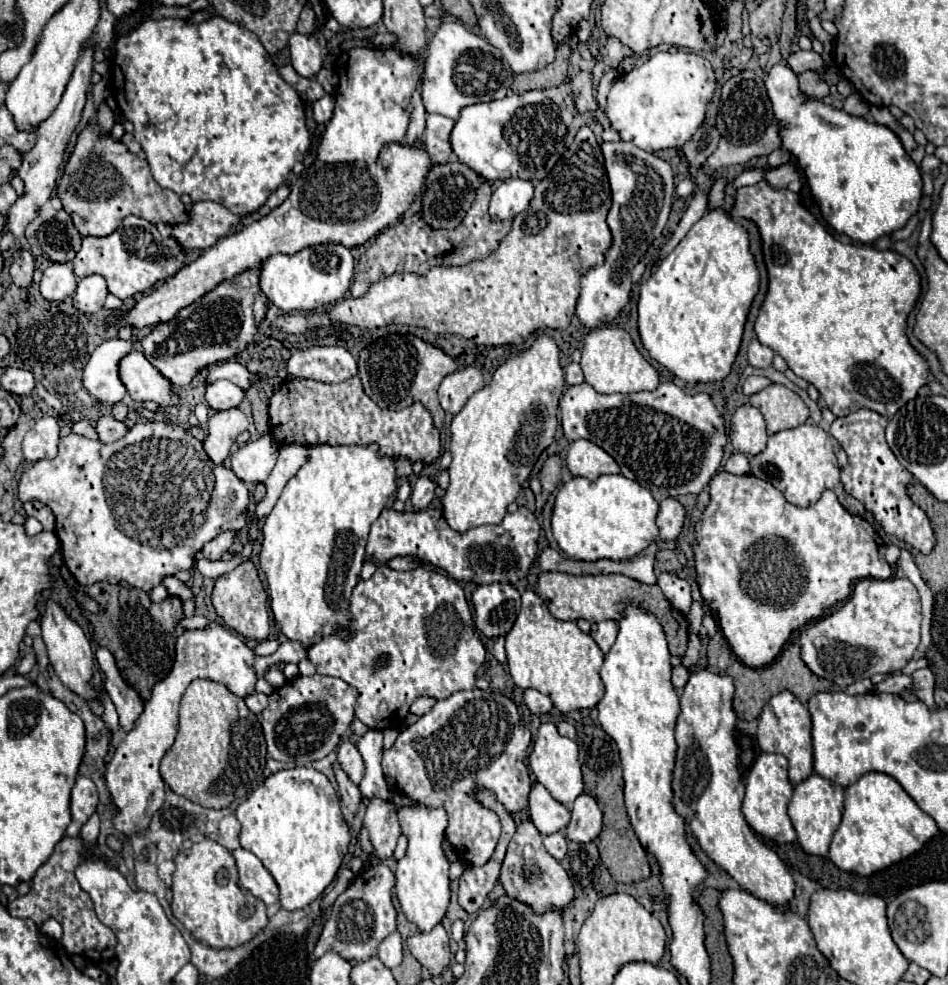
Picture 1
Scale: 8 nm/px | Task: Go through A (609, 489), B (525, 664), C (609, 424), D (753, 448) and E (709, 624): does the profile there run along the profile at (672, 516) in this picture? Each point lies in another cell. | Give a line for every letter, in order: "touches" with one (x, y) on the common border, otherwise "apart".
A: touches (655, 521)
B: apart
C: touches (666, 497)
D: apart
E: apart

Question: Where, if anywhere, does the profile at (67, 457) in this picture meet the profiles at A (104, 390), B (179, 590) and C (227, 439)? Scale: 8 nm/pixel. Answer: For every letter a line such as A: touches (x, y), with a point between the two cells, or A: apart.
A: apart
B: touches (165, 576)
C: touches (209, 456)

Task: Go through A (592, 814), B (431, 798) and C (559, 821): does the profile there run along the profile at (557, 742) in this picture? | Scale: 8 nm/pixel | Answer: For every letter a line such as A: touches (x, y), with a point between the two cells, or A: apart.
A: touches (576, 798)
B: touches (526, 762)
C: touches (552, 795)

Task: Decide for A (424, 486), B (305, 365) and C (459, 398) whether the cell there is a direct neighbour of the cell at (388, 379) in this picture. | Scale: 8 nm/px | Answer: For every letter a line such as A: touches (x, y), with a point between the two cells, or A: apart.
A: apart
B: touches (357, 365)
C: touches (438, 389)

